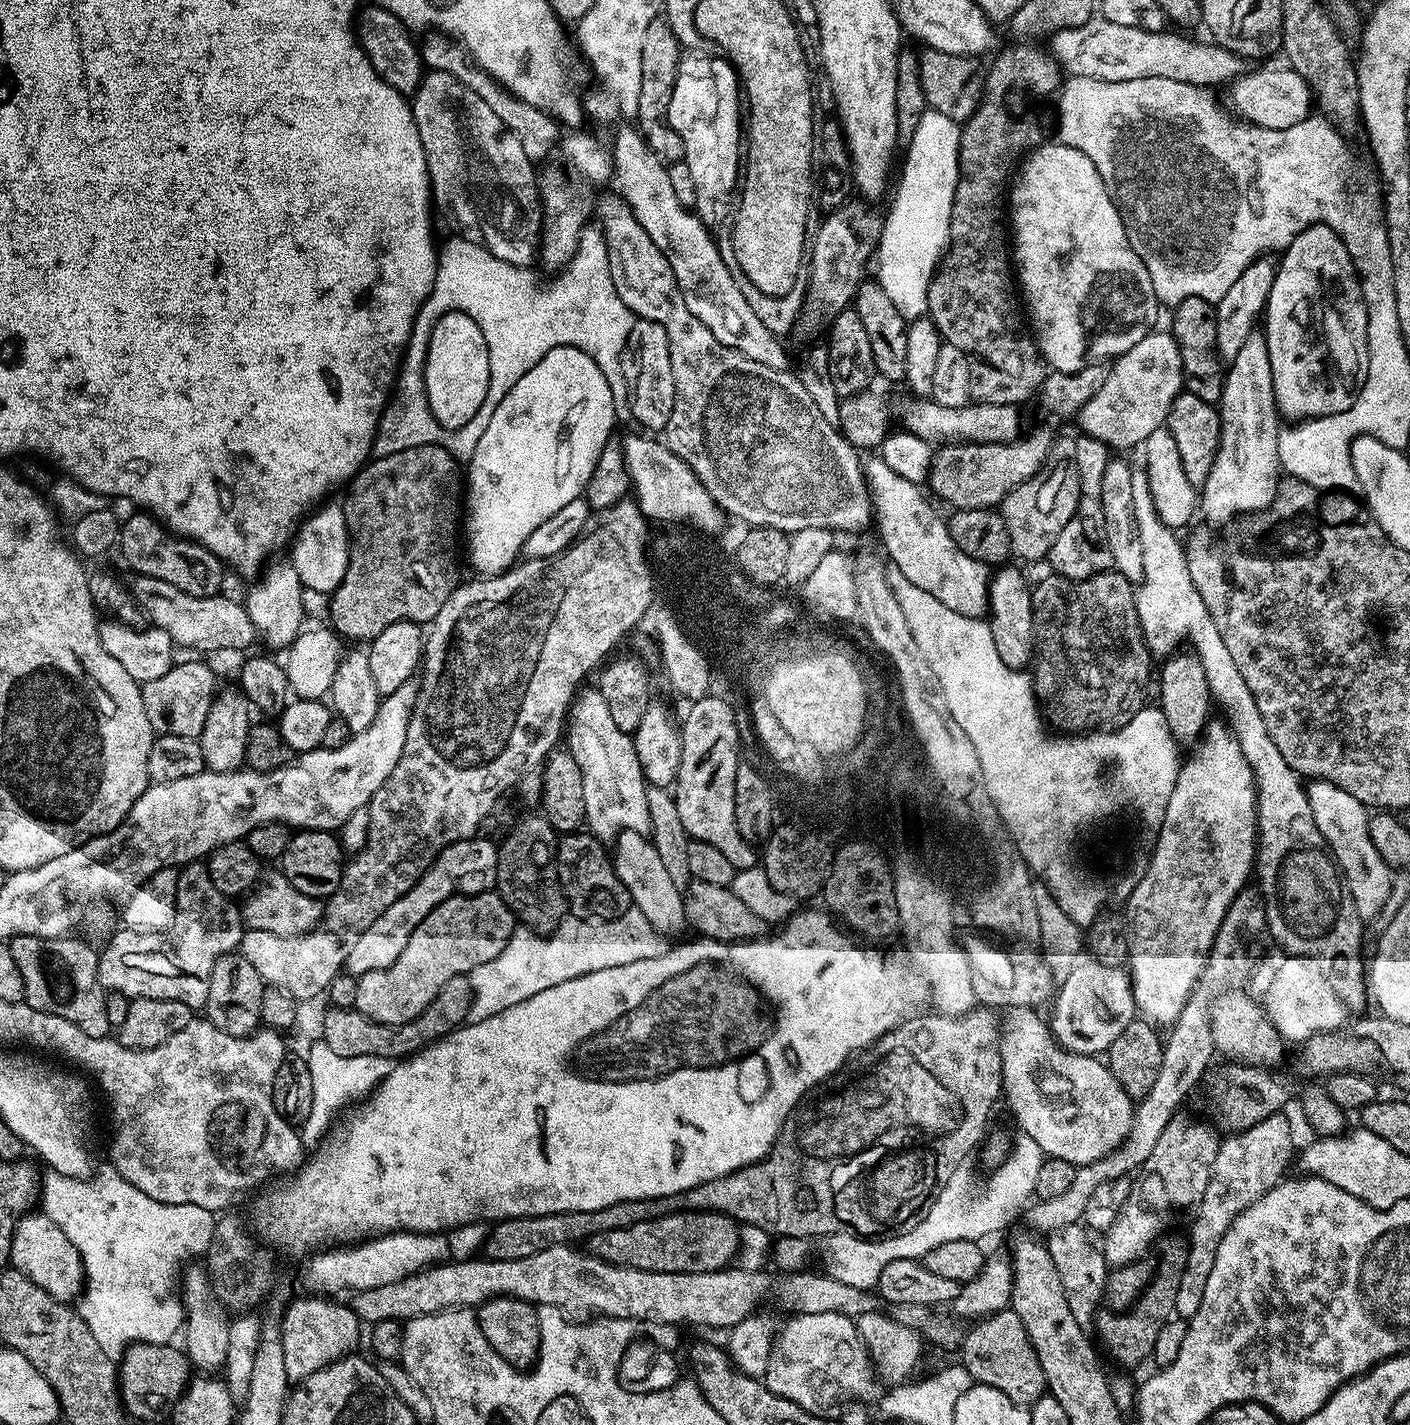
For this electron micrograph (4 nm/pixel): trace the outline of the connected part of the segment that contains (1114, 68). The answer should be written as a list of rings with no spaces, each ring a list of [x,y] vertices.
[[[1103,18],[1087,20],[1077,28],[1065,28],[1055,37],[1058,63],[1069,77],[1085,76],[1106,82],[1130,82],[1138,78],[1170,78],[1205,88],[1212,84],[1231,85],[1245,75],[1244,57],[1221,48],[1215,42],[1203,44],[1187,40],[1187,35],[1171,36],[1168,30],[1149,32],[1146,28],[1118,26]]]

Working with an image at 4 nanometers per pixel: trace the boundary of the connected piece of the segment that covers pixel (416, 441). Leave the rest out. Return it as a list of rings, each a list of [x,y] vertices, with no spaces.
[[[452,236],[442,244],[436,262],[435,284],[422,308],[426,316],[428,312],[429,321],[432,322],[440,320],[447,312],[461,312],[470,316],[480,327],[489,351],[489,389],[486,390],[486,396],[472,418],[451,430],[446,430],[438,418],[431,414],[419,416],[416,413],[425,411],[423,399],[410,401],[408,408],[397,414],[393,424],[388,418],[381,419],[374,441],[376,456],[389,456],[391,452],[403,448],[439,442],[457,458],[471,457],[478,438],[482,438],[482,430],[486,430],[494,410],[514,386],[514,382],[518,382],[522,374],[542,362],[542,358],[555,348],[582,349],[596,363],[598,370],[602,370],[613,398],[627,397],[622,357],[630,330],[618,326],[626,326],[626,320],[620,318],[634,317],[626,314],[598,314],[606,312],[604,296],[602,302],[598,302],[598,296],[584,294],[590,292],[590,288],[584,286],[588,284],[588,274],[590,271],[596,274],[600,270],[598,266],[602,266],[601,249],[580,246],[575,258],[556,276],[558,278],[552,285],[540,285],[536,284],[532,270],[516,268],[488,251],[483,243],[472,240],[464,236]]]

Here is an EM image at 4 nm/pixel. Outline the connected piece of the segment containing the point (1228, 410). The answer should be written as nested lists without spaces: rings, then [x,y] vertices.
[[[1249,334],[1242,346],[1235,349],[1234,364],[1228,368],[1228,377],[1218,392],[1220,413],[1220,442],[1216,447],[1210,472],[1202,493],[1207,497],[1207,511],[1212,518],[1228,516],[1236,508],[1267,504],[1272,496],[1272,476],[1278,472],[1278,442],[1282,431],[1276,425],[1278,413],[1267,335]]]

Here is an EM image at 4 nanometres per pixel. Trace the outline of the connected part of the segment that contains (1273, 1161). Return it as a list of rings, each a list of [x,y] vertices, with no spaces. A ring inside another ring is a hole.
[[[1282,1114],[1267,1116],[1262,1122],[1250,1126],[1250,1130],[1237,1132],[1227,1138],[1228,1141],[1225,1139],[1221,1143],[1218,1154],[1210,1168],[1210,1178],[1206,1182],[1206,1194],[1202,1194],[1202,1202],[1194,1209],[1194,1215],[1191,1217],[1191,1220],[1193,1219],[1192,1242],[1190,1241],[1192,1249],[1188,1254],[1187,1267],[1192,1270],[1197,1268],[1200,1274],[1207,1273],[1208,1269],[1212,1267],[1212,1257],[1216,1254],[1216,1248],[1237,1216],[1244,1212],[1257,1198],[1264,1196],[1269,1189],[1285,1179],[1287,1172],[1284,1171],[1287,1170],[1288,1163],[1291,1160],[1293,1163],[1294,1160],[1294,1149],[1290,1142],[1290,1126]]]

